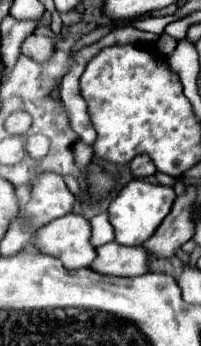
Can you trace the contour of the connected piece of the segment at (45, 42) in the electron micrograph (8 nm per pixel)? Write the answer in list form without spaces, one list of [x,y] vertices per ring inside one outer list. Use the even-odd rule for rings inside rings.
[[[32,33],[30,37],[24,39],[20,51],[22,51],[26,57],[38,61],[38,63],[44,63],[44,61],[54,53],[54,41],[52,41],[50,37]]]

